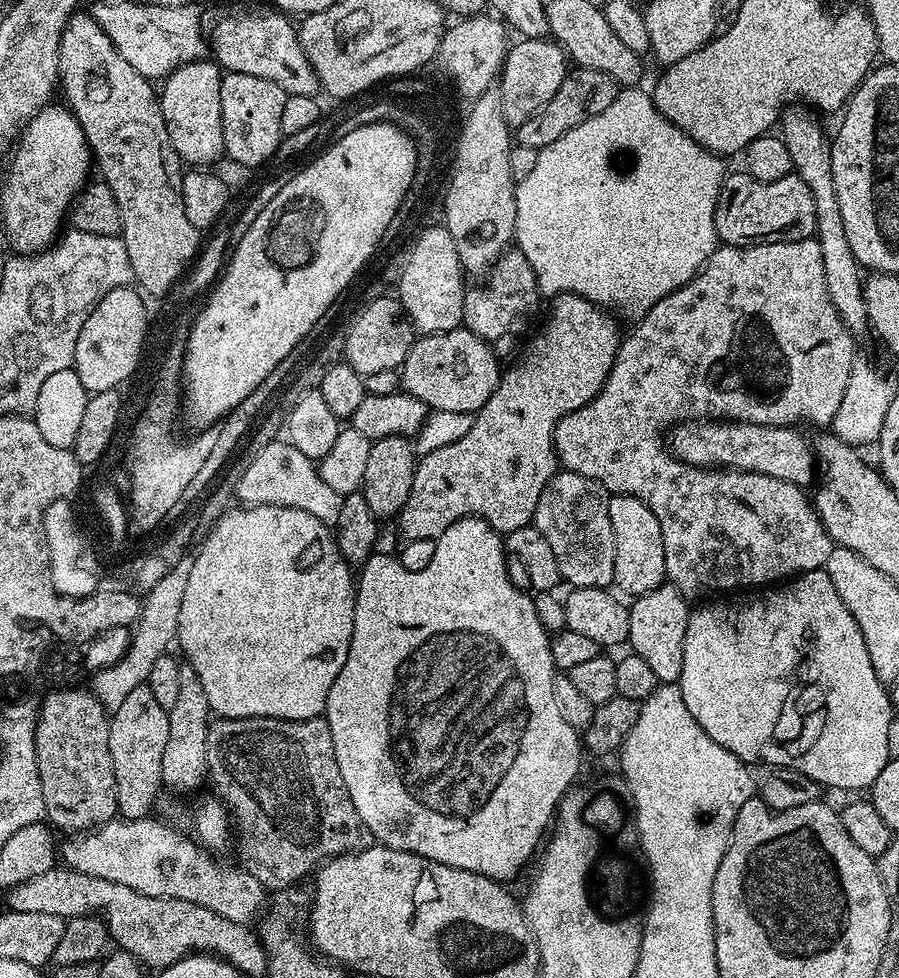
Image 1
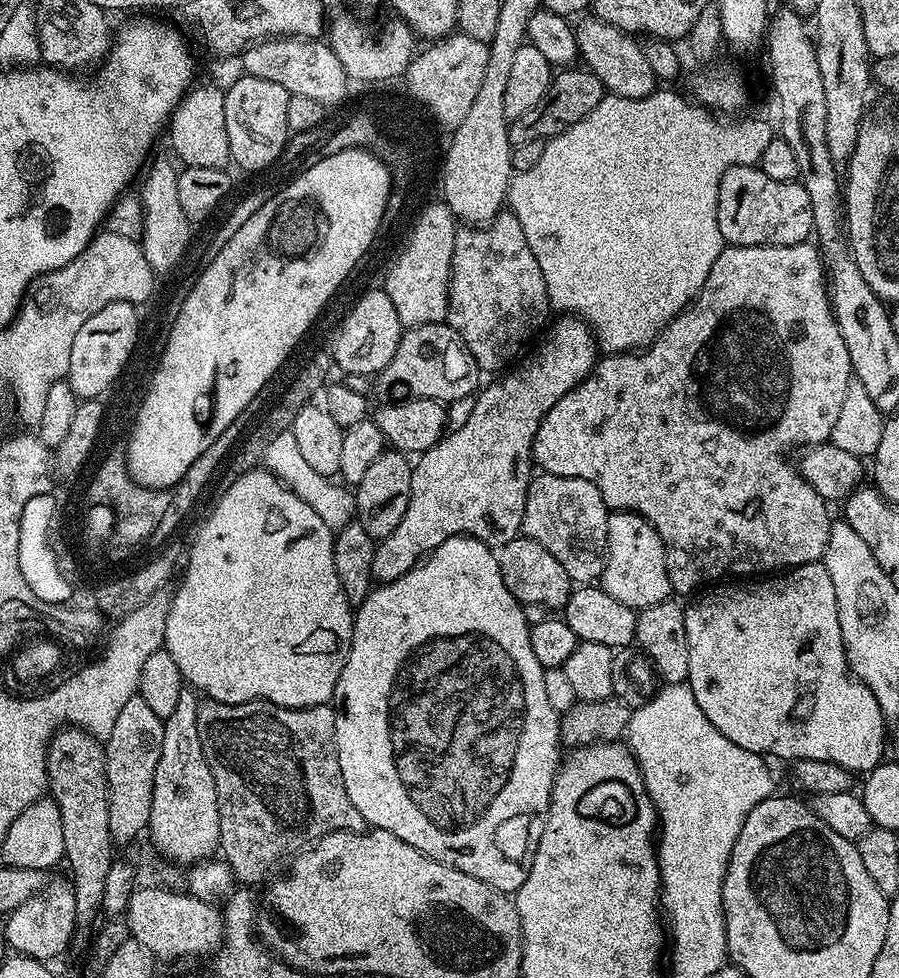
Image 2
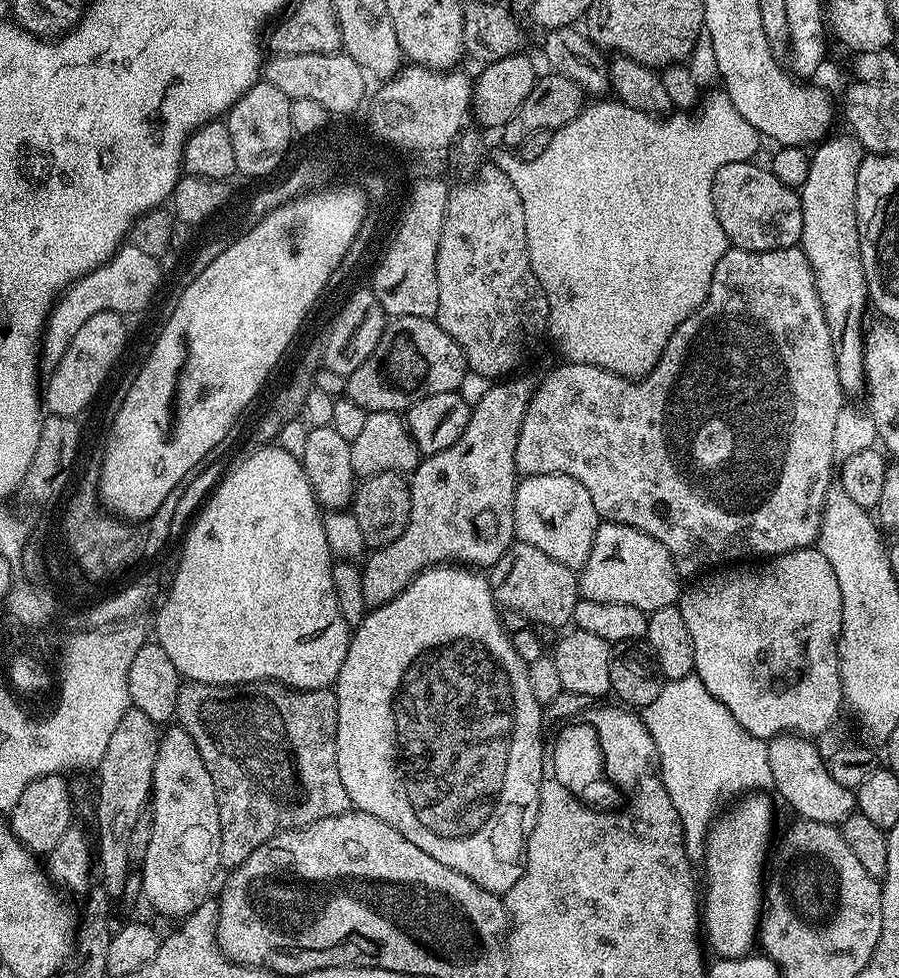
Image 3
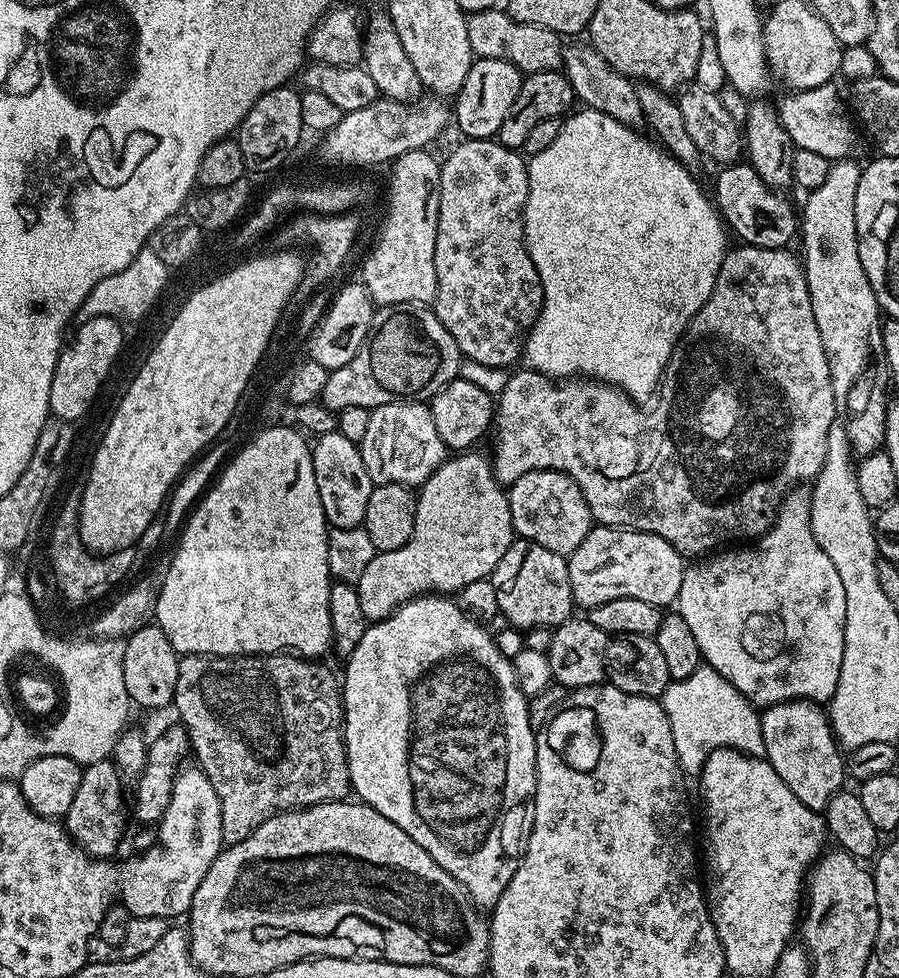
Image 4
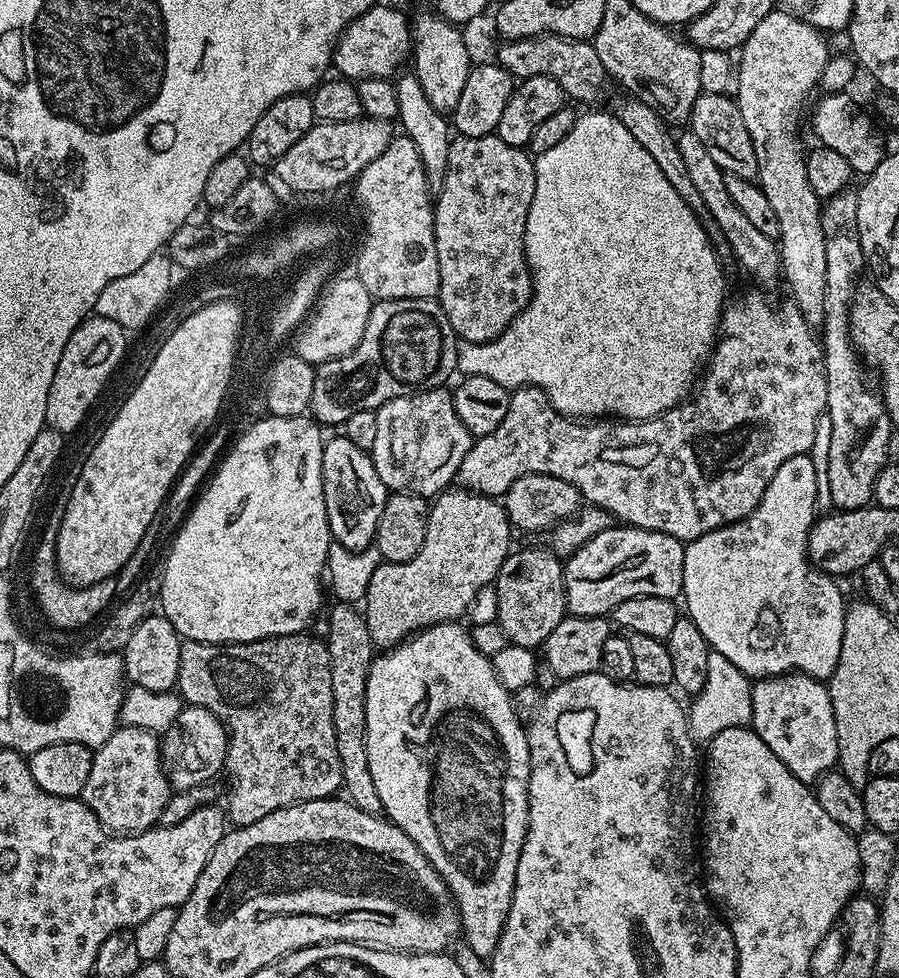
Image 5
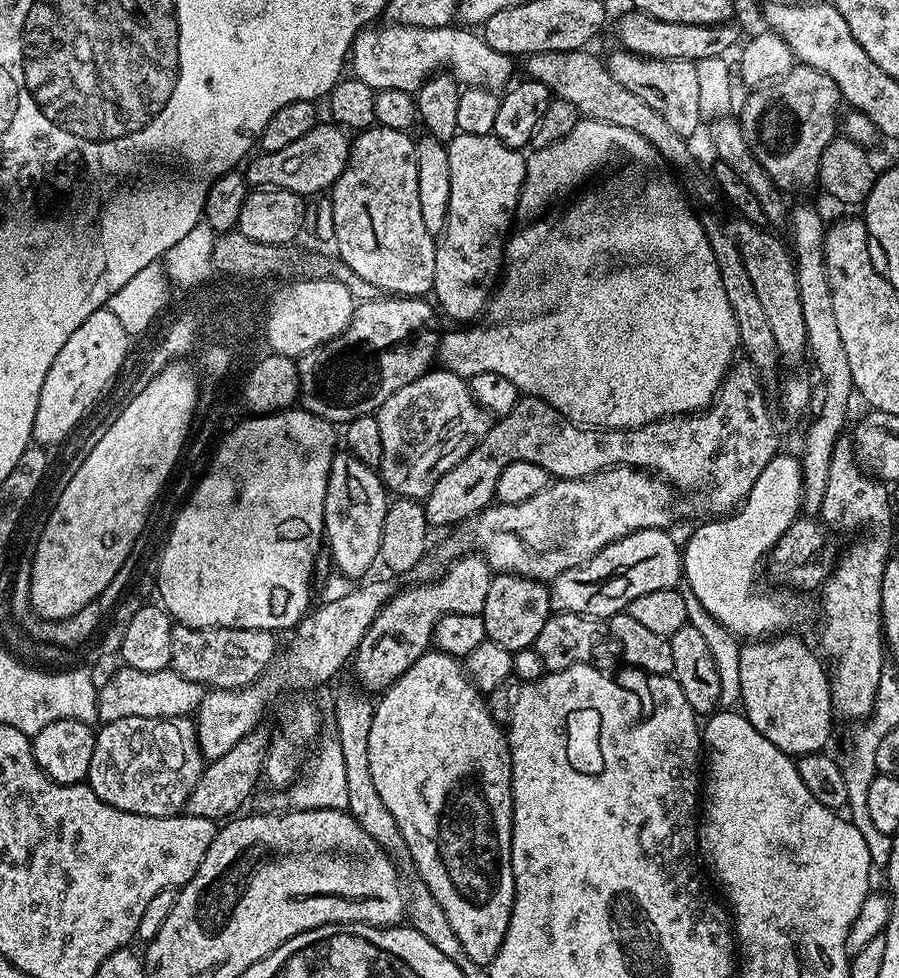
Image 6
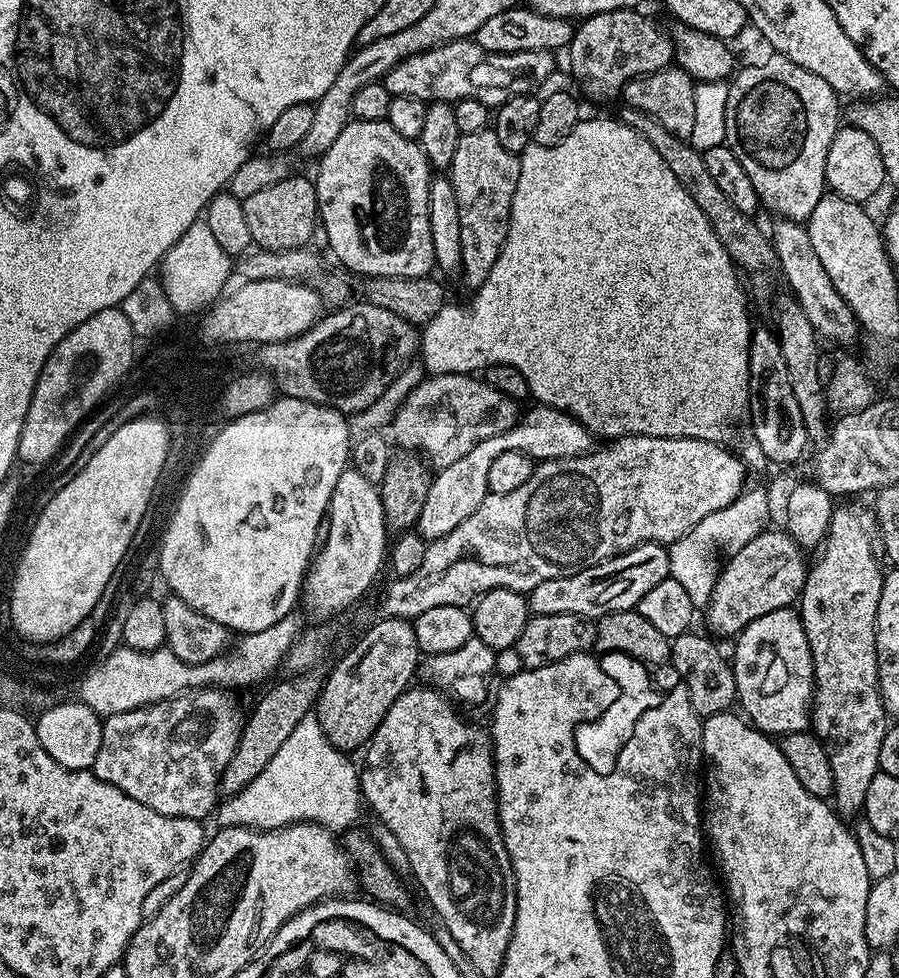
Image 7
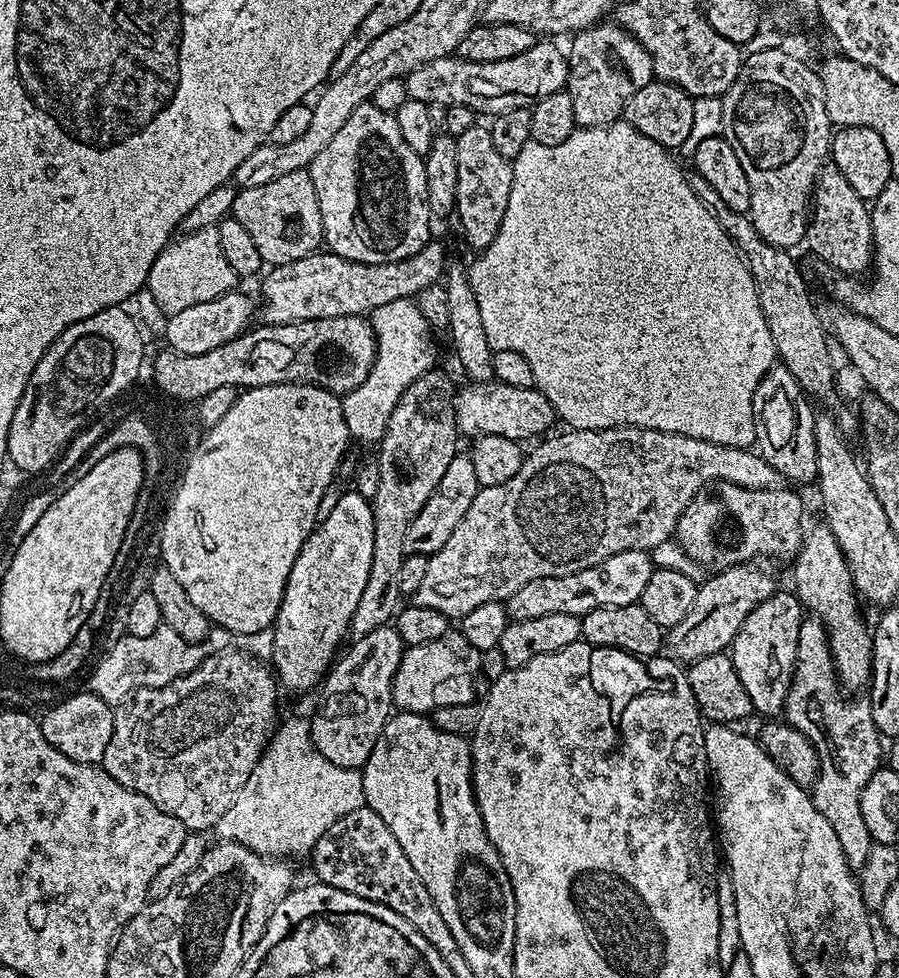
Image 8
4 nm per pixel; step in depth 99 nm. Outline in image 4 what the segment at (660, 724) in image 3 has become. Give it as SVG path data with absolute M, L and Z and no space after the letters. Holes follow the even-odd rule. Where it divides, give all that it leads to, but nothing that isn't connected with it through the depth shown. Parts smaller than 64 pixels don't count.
M702 666L690 674L685 680L672 680L662 697L664 713L670 722L670 734L674 738L674 750L681 769L688 774L699 773L708 755L719 748L735 748L749 758L764 756L764 739L760 725L761 713L757 705L751 704L747 698L732 685L729 680L722 678L713 668Z

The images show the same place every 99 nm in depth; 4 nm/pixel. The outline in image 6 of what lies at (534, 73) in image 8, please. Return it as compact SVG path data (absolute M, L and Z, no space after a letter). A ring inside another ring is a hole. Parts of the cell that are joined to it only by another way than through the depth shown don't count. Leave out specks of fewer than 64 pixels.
M385 23L385 28L369 26L354 38L350 53L350 72L366 86L382 90L406 90L415 94L437 72L447 72L461 86L500 90L513 79L513 57L495 52L476 36L471 27L423 28Z

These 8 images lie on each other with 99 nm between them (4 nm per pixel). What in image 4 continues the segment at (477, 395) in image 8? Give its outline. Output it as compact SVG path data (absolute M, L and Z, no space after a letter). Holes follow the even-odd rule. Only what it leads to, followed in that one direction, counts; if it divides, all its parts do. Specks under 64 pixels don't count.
M399 400L371 409L370 427L359 446L362 462L366 462L373 485L422 485L430 474L434 474L434 470L438 470L438 466L444 464L450 452L444 445L442 434L438 434L434 426L431 407L427 403L411 400Z

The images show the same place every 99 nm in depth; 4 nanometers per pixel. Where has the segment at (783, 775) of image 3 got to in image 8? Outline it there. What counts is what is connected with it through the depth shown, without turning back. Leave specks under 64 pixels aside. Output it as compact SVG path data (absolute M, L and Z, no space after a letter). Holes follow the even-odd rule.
M778 590L764 602L758 602L750 614L746 614L746 622L742 622L738 634L732 639L730 655L734 670L738 670L738 678L742 678L746 694L750 694L753 709L761 712L764 718L775 717L784 711L786 694L794 674L798 630L805 618L805 609L795 591Z

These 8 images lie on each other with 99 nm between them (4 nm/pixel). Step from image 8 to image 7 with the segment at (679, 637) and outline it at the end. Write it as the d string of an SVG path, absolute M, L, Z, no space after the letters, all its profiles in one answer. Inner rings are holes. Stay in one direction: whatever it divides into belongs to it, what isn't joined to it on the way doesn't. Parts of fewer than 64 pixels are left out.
M764 531L746 546L733 551L728 565L719 571L706 607L708 624L717 632L717 637L735 638L754 618L762 618L762 614L770 614L770 610L793 607L799 601L809 569L809 565L804 564L805 549L787 531L774 531Z

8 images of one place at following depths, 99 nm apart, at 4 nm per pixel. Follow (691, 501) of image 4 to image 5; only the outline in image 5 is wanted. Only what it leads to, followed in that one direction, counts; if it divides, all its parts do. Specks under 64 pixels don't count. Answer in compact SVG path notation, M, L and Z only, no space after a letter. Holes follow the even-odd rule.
M752 291L756 292L744 292L737 300L729 299L725 303L724 311L720 313L720 327L712 355L708 357L708 363L694 388L696 400L689 399L687 402L681 402L675 408L668 409L652 420L621 422L615 418L596 418L591 422L577 422L575 419L563 416L558 410L554 410L554 406L540 388L515 389L510 395L510 408L506 410L506 418L502 418L498 430L479 437L473 443L472 449L466 454L466 458L462 458L462 466L456 471L455 483L459 487L468 489L469 492L476 492L480 496L503 498L510 490L510 486L514 486L514 482L523 476L562 478L573 484L589 505L603 508L609 516L615 518L621 525L670 534L674 539L681 542L702 538L702 534L706 534L710 530L718 530L725 528L728 524L745 520L758 506L762 494L766 494L766 486L770 486L770 478L774 478L778 466L782 466L782 462L786 462L786 458L811 453L814 442L814 426L818 426L818 418L825 415L828 406L824 350L817 333L816 336L812 333L815 332L813 325L806 323L798 310L798 306L790 298L784 298L781 304L771 304L764 297L767 295L763 291Z

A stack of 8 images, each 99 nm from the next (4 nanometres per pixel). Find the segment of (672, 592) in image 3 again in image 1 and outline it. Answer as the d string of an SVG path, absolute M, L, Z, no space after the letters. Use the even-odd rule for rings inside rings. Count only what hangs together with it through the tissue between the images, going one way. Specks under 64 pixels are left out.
M612 494L607 497L607 502L610 522L614 526L614 546L616 547L616 553L614 554L615 587L620 587L621 590L619 589L619 591L621 593L629 592L629 597L632 598L659 588L666 580L664 575L666 554L664 553L664 543L662 542L662 526L658 522L658 518L654 518L654 510L650 510L650 506L646 506L646 502L642 502L633 496Z

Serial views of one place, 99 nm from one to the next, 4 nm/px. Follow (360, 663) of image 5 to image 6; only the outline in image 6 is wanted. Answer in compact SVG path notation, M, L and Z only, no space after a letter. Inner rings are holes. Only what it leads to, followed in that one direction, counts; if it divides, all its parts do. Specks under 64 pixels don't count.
M359 687L344 688L335 693L334 713L336 712L336 729L334 735L338 746L342 746L342 759L346 766L346 787L348 794L349 812L386 850L388 857L396 863L397 869L401 873L407 874L413 871L410 850L406 846L406 838L402 838L402 830L398 830L398 822L394 822L394 814L390 814L390 809L386 807L386 802L382 802L382 797L374 787L374 777L370 775L370 722L374 711L374 700L369 693Z

